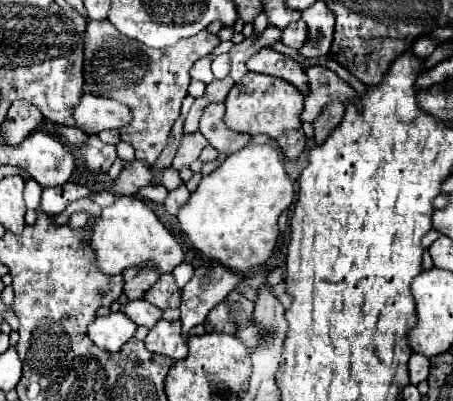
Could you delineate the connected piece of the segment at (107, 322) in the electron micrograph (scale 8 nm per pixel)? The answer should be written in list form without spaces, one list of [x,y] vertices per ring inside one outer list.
[[[111,312],[107,316],[97,316],[89,324],[89,338],[109,352],[117,352],[137,330],[137,324],[133,324],[123,312]]]

